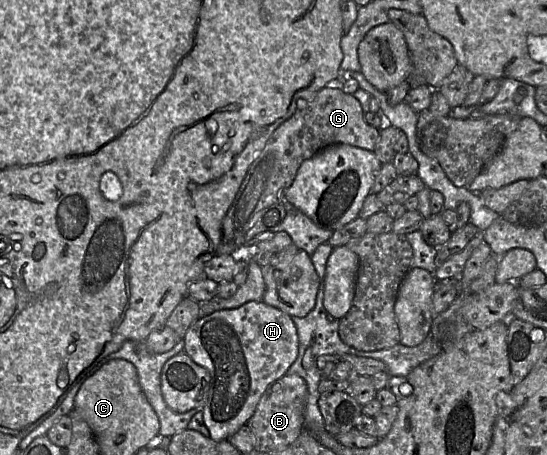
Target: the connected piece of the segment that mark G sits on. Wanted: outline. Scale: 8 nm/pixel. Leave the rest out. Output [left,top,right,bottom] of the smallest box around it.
[218,84,380,254]

